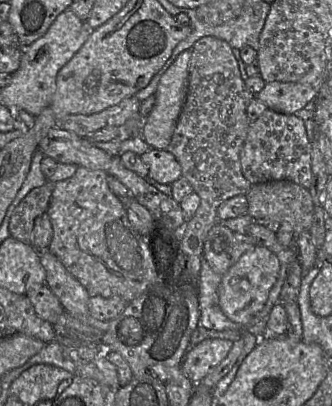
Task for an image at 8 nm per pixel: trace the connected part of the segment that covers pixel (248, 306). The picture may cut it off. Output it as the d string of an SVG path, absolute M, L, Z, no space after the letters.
M256 244L246 251L222 276L219 287L219 305L223 313L233 322L248 325L264 307L269 292L278 278L280 263L275 253Z

